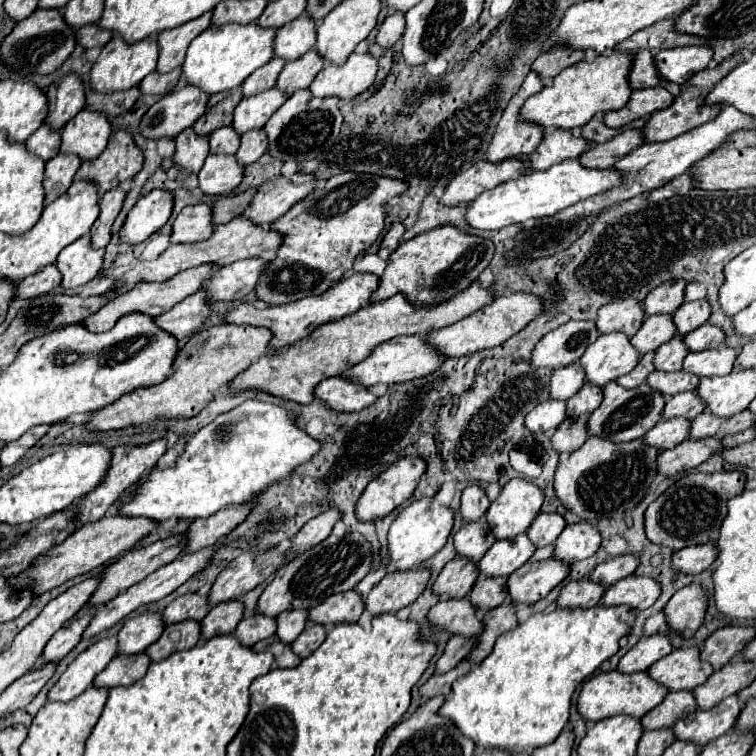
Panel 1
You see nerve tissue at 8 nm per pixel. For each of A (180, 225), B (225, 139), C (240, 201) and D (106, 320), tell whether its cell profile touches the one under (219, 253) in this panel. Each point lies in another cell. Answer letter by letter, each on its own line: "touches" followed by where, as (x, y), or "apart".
A: touches (195, 241)
B: apart
C: touches (228, 221)
D: touches (170, 277)

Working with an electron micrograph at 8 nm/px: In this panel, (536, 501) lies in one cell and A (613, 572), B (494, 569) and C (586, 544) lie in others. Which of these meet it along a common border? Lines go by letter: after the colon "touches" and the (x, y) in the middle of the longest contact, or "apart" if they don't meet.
A: apart
B: touches (513, 538)
C: apart

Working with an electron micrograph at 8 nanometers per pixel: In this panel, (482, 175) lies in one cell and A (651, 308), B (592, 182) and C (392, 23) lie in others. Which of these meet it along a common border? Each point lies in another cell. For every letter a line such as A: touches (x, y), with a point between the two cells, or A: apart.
A: apart
B: touches (497, 186)
C: apart

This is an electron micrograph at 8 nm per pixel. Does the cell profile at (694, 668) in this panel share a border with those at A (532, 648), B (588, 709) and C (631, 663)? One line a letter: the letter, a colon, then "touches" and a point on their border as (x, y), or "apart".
A: apart
B: touches (658, 681)
C: touches (659, 659)

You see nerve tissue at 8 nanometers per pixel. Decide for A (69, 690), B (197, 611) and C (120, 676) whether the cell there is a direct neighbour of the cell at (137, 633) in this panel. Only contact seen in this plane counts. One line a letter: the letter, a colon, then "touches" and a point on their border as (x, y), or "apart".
A: touches (117, 644)
B: touches (163, 618)
C: touches (130, 654)

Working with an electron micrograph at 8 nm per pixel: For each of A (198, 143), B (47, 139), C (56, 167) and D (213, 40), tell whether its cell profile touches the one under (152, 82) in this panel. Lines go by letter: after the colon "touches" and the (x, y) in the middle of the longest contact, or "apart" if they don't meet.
A: apart
B: apart
C: apart
D: touches (181, 74)

